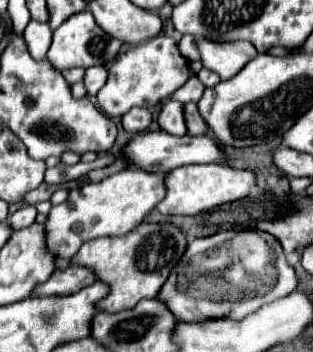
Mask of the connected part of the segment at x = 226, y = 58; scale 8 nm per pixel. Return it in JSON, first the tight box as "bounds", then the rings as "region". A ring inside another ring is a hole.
{"bounds":[196,38,258,80],"region":[[[196,38],[202,64],[208,70],[214,70],[222,80],[238,74],[258,52],[250,42],[206,42],[204,38]]]}

